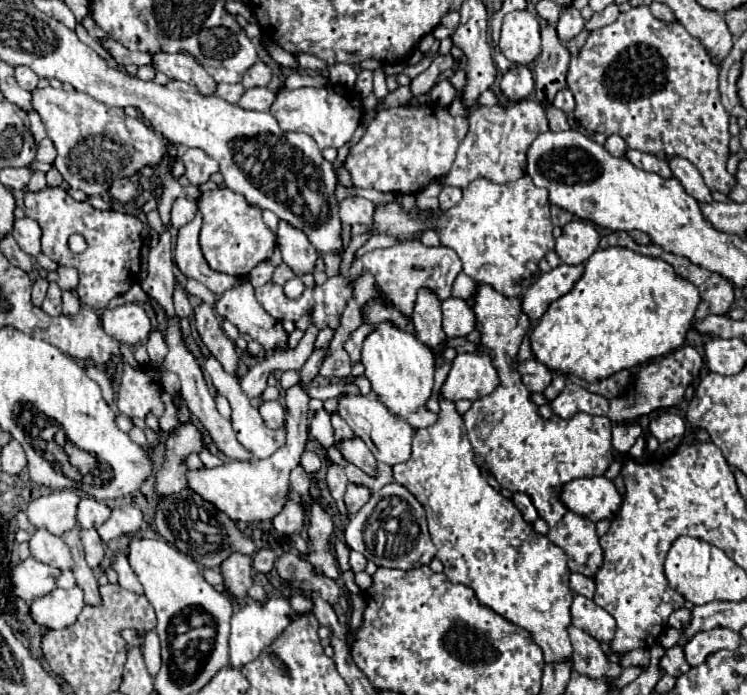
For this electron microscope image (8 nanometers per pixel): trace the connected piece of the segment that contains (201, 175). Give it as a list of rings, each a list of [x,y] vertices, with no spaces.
[[[187,149],[181,157],[183,165],[185,165],[185,175],[191,181],[191,185],[199,187],[203,183],[207,183],[211,179],[213,173],[219,171],[219,163],[215,163],[215,159],[211,159],[209,155],[205,155],[201,149]]]

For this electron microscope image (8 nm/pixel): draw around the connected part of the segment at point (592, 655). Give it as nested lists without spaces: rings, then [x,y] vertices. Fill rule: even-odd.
[[[589,633],[583,635],[583,675],[587,677],[619,677],[620,664],[611,663]]]

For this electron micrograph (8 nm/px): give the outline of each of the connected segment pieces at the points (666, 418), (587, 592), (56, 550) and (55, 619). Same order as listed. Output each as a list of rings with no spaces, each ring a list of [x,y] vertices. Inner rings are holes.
[[[661,413],[659,417],[651,419],[649,431],[657,437],[659,443],[665,443],[667,439],[673,439],[685,433],[685,421],[675,413]]]
[[[573,573],[573,575],[571,575],[571,591],[573,591],[573,593],[579,593],[579,595],[585,595],[585,597],[589,597],[589,599],[593,599],[593,595],[595,595],[595,581],[593,581],[591,577]]]
[[[37,529],[29,541],[29,549],[35,559],[39,559],[47,565],[53,565],[57,569],[71,569],[73,567],[69,547],[63,543],[61,537],[51,535],[49,531]]]
[[[81,587],[71,589],[53,589],[45,597],[39,597],[31,603],[31,617],[49,629],[63,629],[75,623],[83,611],[83,591]]]

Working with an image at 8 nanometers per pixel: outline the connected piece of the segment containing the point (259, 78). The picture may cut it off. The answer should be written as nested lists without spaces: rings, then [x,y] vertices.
[[[257,61],[255,65],[249,67],[249,71],[243,75],[243,87],[249,89],[249,87],[265,87],[269,81],[271,81],[271,69],[263,63],[263,61]]]

